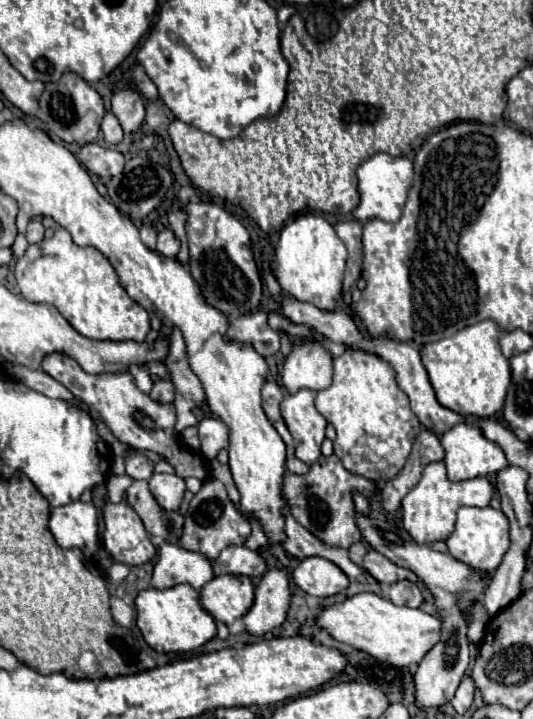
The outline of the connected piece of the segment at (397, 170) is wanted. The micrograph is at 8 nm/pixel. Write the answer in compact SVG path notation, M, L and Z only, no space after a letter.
M379 152L379 154L373 154L371 158L367 158L365 162L359 164L357 168L357 190L359 190L359 206L355 208L353 216L361 222L369 220L369 218L381 218L385 222L397 222L401 212L403 212L403 206L405 206L405 200L407 200L407 190L413 182L413 162L405 156L391 156L391 154L385 154L385 152Z

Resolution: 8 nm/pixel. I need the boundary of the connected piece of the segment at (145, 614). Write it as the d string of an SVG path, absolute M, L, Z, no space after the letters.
M179 584L167 590L147 588L137 594L135 610L137 610L137 628L141 630L145 642L155 652L163 654L189 652L217 636L213 616L201 608L199 594L189 584Z

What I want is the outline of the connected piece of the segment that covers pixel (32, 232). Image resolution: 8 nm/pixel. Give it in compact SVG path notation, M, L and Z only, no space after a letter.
M39 218L31 220L29 226L27 226L27 240L29 240L29 244L41 242L41 240L43 240L43 232L45 232L45 228L43 228L41 220L39 220Z

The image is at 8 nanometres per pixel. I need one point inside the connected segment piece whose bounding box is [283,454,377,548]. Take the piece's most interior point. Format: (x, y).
(320, 500)

